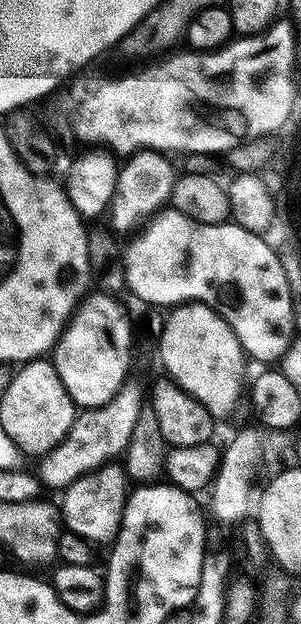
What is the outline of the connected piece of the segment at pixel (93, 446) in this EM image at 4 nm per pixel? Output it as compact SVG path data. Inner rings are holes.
M128 381L105 405L80 410L75 416L69 433L61 441L61 445L54 447L48 455L42 456L42 482L52 483L56 489L62 489L80 479L82 475L87 475L90 471L96 471L99 467L118 460L127 450L137 416L144 406L144 390L142 393L134 381Z

